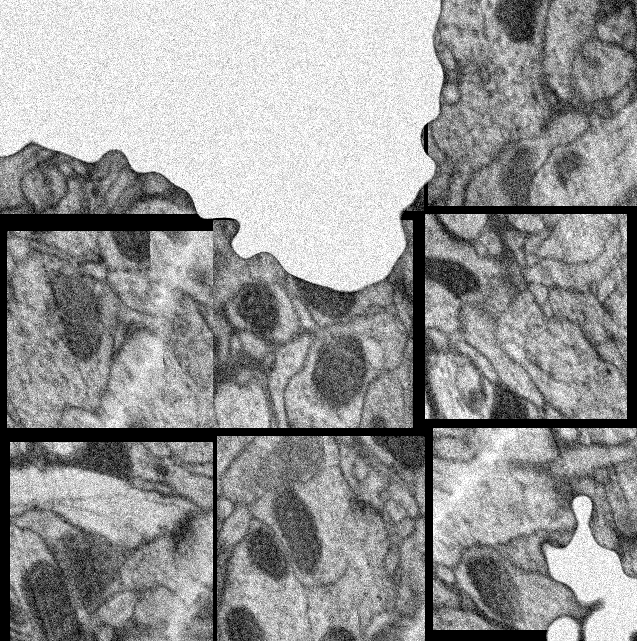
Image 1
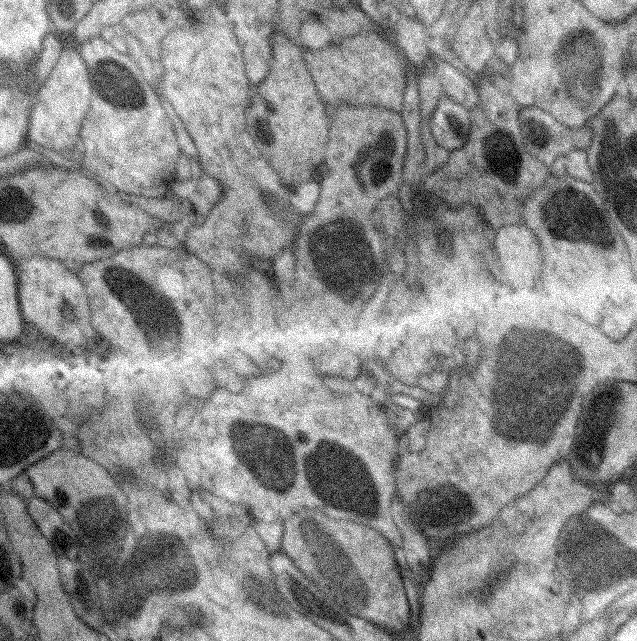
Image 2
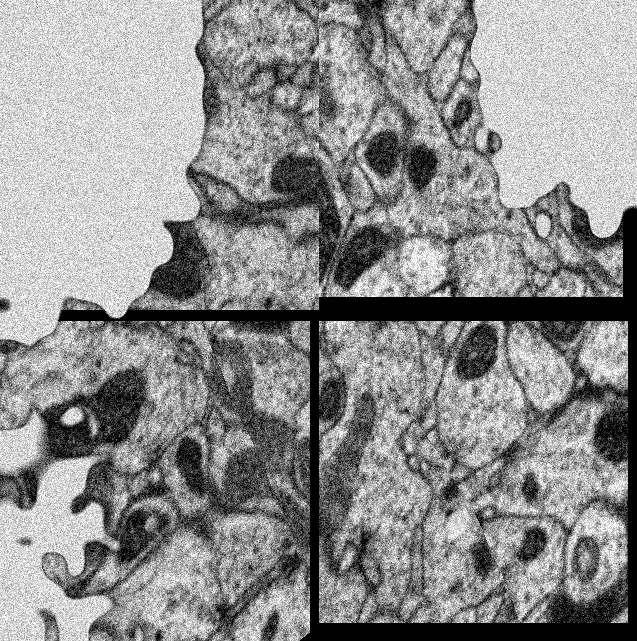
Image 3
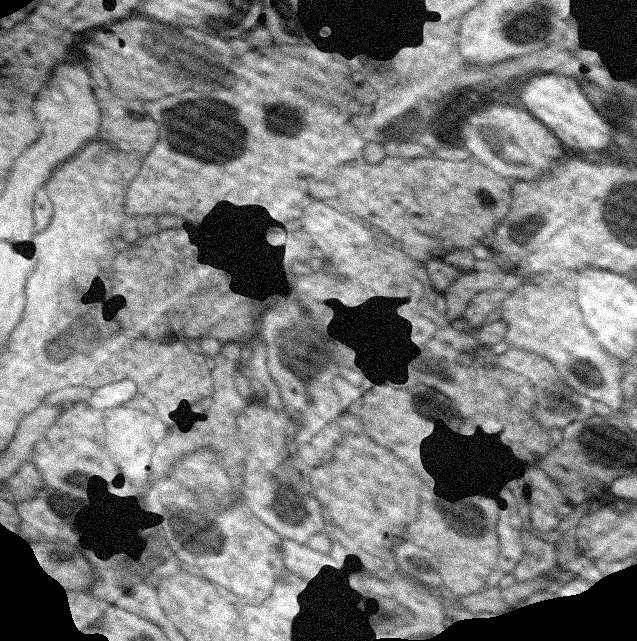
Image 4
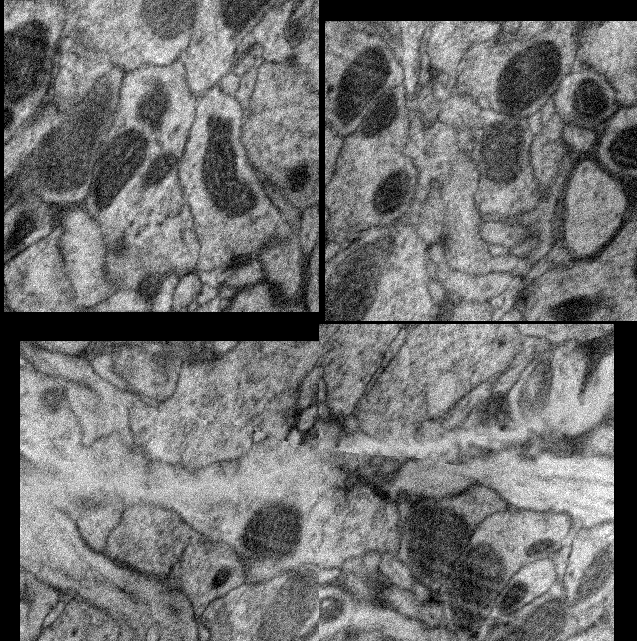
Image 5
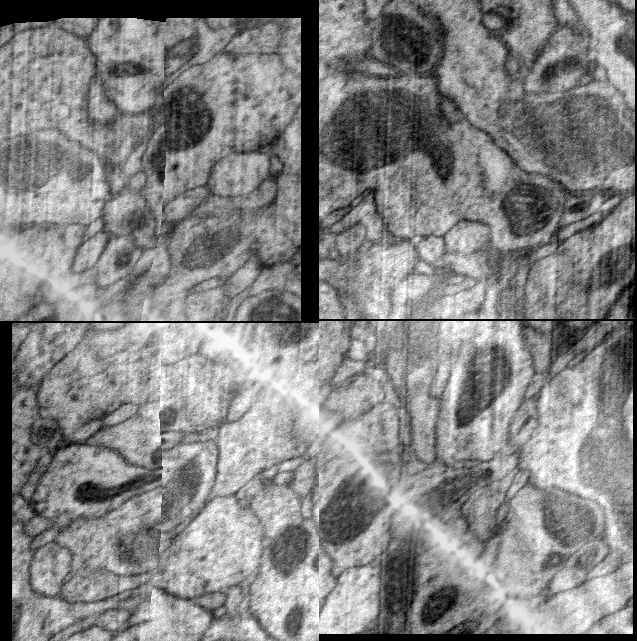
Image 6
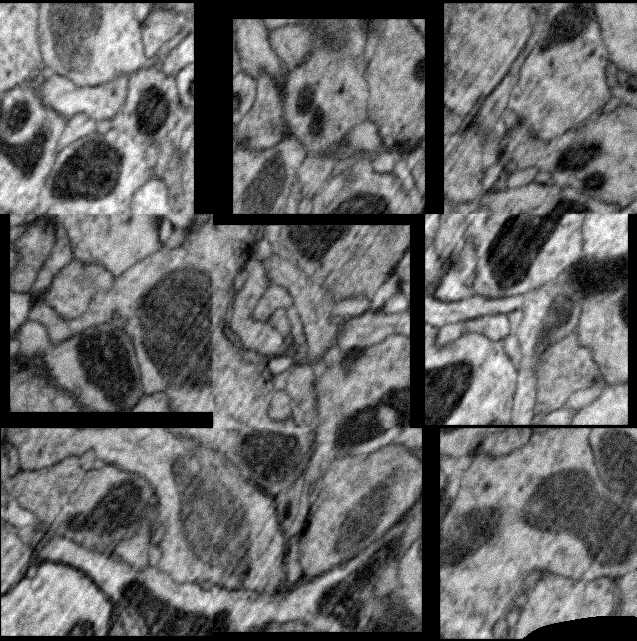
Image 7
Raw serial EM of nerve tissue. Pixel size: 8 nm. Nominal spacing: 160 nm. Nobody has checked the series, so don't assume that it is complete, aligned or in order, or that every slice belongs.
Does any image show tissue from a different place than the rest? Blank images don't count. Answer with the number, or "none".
none

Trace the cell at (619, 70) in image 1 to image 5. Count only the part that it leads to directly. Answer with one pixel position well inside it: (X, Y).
(37, 287)

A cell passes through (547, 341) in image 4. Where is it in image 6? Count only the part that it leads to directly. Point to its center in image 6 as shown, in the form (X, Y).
(218, 548)

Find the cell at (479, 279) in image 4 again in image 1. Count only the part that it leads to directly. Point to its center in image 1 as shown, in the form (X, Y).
(580, 277)

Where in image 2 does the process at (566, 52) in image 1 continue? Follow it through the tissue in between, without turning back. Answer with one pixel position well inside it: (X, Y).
(519, 256)

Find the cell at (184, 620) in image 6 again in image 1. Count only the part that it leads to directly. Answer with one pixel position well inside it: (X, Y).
(245, 413)

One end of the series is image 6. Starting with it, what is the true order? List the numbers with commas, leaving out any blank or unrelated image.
6, 7, 2, 3, 4, 5, 1

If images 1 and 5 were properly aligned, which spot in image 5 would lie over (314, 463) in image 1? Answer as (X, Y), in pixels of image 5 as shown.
(336, 25)

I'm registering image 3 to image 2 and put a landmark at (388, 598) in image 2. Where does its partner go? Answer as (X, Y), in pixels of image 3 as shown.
(52, 569)

